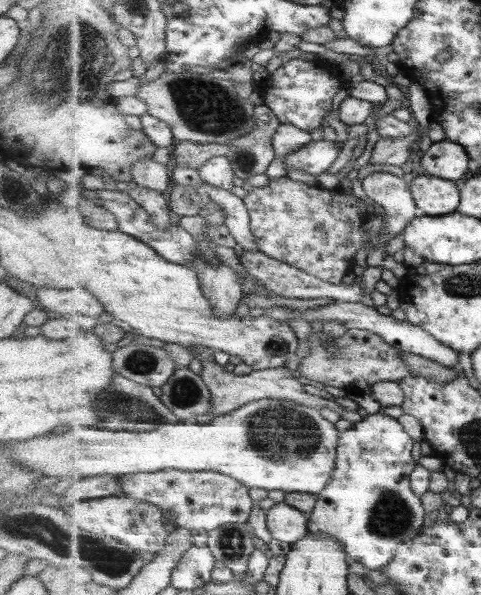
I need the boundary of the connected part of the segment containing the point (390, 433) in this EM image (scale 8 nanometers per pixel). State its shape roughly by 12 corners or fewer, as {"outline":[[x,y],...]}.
{"outline":[[368,414],[340,435],[309,529],[368,569],[421,535],[414,439]]}

